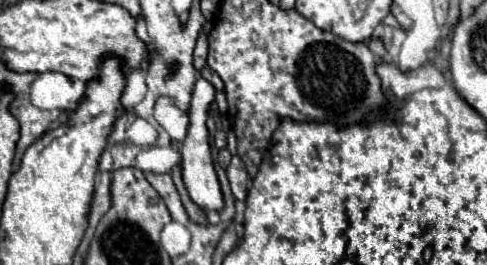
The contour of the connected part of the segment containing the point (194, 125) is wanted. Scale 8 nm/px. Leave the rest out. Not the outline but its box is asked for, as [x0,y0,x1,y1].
[181,78,223,212]

